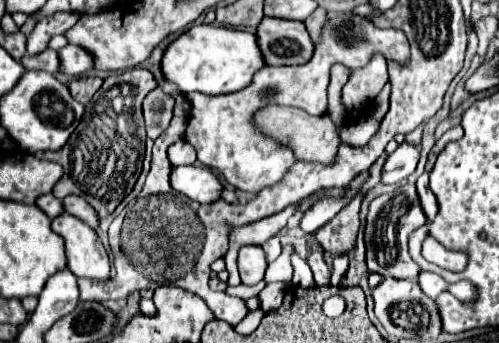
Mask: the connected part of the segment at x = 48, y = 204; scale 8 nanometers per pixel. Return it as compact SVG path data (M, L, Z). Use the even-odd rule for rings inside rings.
M41 194L35 202L49 218L55 218L63 212L63 206L61 206L61 200L57 200L53 194Z

